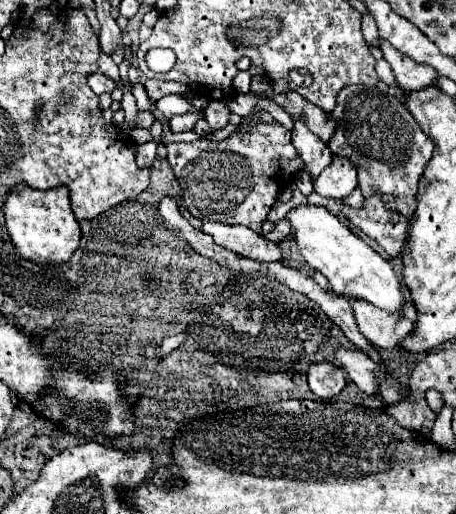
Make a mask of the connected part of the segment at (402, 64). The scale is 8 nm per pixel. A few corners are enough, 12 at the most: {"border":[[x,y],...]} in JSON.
{"border":[[381,39],[383,57],[403,91],[439,87],[437,73]]}

